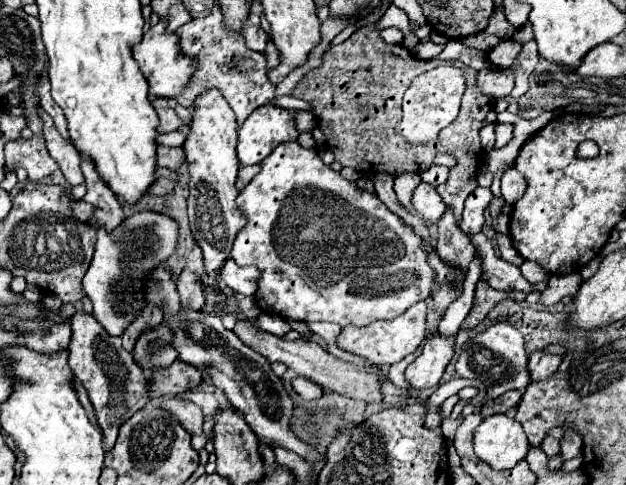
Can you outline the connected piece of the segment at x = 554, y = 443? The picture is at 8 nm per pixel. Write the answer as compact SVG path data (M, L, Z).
M548 436L548 438L544 438L544 440L540 442L540 448L544 450L544 454L546 454L548 458L558 456L558 454L560 454L560 440L556 440L556 438Z

